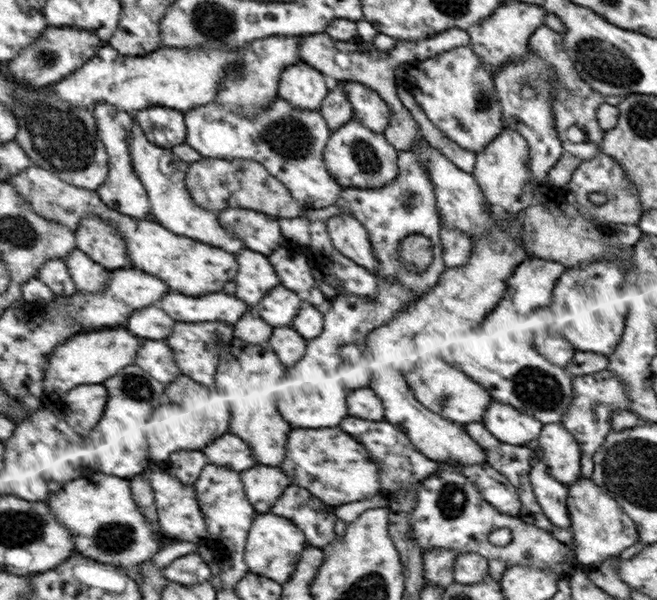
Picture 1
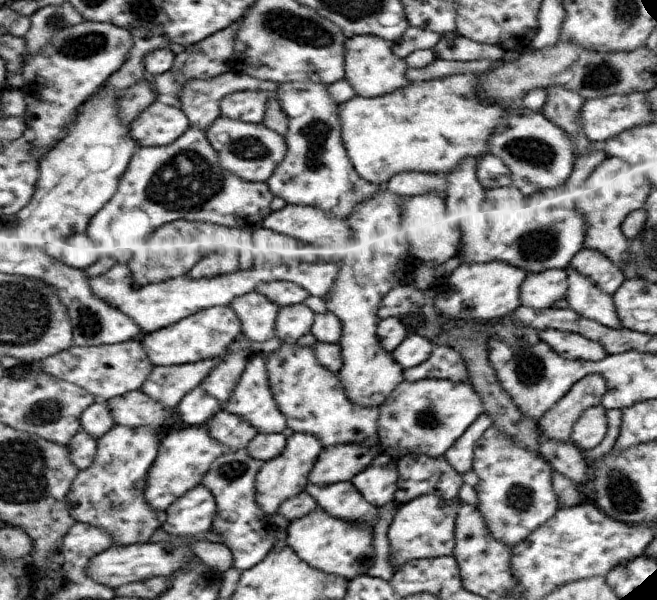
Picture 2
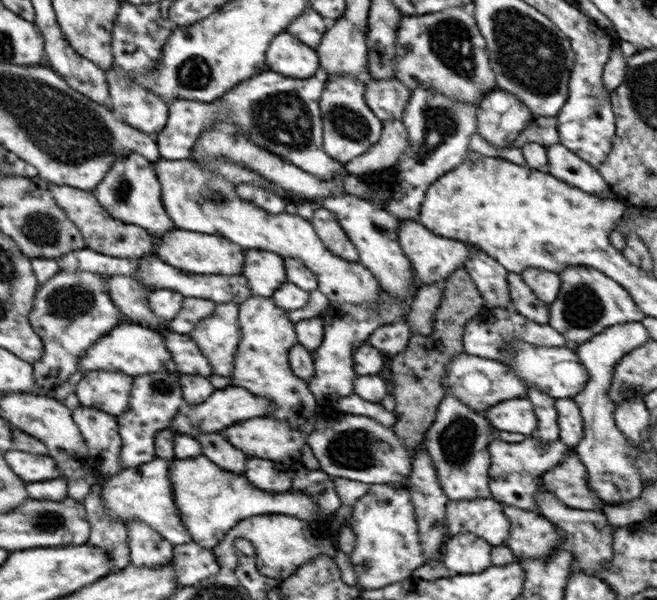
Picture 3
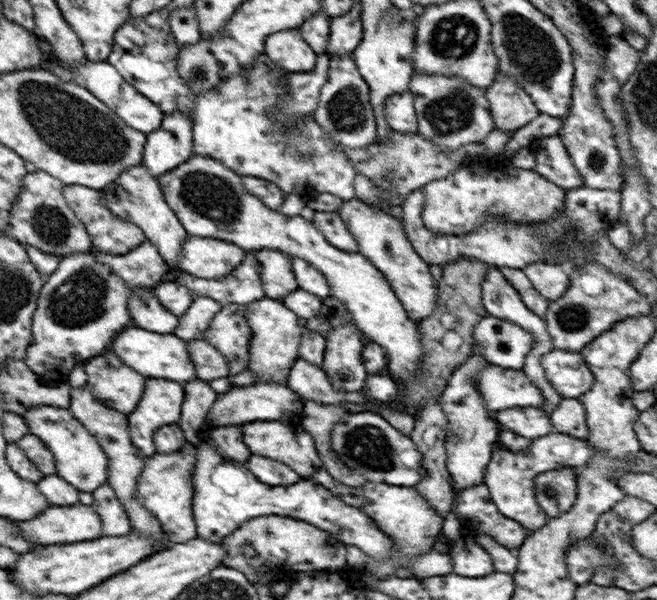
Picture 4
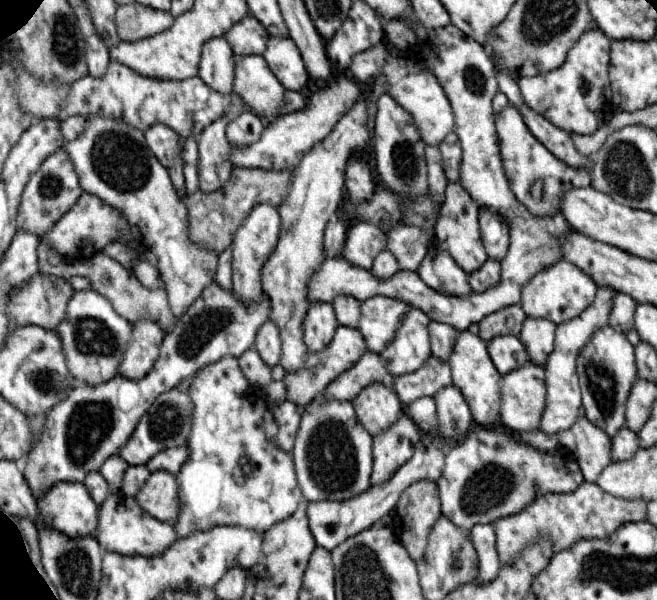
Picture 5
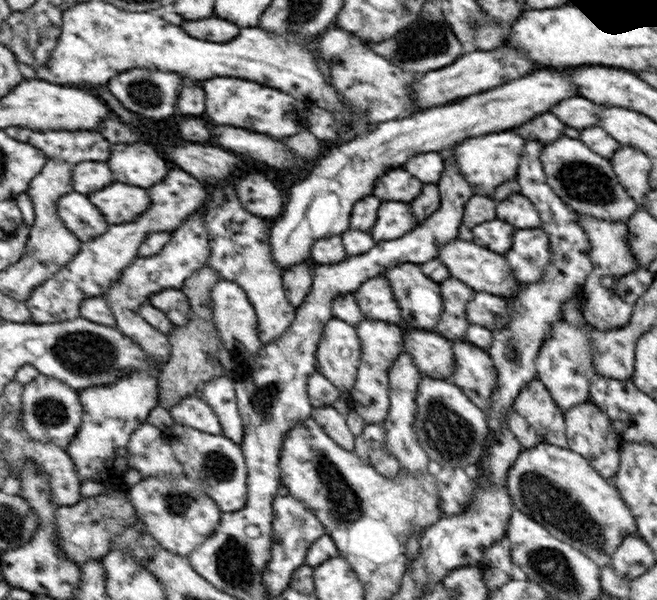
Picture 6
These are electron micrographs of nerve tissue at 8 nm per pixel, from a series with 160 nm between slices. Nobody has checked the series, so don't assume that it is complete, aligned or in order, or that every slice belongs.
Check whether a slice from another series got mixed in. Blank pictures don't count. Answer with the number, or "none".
none

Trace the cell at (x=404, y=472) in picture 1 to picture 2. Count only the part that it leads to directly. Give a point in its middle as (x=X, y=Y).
(x=446, y=362)

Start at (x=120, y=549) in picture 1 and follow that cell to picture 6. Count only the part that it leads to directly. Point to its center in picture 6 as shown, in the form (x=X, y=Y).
(x=492, y=158)

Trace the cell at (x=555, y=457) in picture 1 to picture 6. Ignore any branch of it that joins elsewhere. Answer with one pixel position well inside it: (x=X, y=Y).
(x=88, y=175)

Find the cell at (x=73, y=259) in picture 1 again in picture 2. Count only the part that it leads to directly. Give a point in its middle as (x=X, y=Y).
(x=135, y=409)

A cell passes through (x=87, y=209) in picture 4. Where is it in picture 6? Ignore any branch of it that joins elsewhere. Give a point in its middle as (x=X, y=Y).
(x=534, y=402)

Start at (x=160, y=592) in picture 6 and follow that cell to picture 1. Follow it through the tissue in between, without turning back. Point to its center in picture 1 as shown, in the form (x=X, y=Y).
(x=460, y=96)

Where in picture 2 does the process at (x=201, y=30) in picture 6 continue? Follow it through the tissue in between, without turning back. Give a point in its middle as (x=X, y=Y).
(x=590, y=430)

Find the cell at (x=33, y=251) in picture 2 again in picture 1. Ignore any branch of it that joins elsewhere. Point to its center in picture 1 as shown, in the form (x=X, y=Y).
(x=123, y=192)

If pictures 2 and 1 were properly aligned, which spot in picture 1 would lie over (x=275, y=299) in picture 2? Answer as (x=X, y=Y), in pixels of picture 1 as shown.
(x=286, y=281)

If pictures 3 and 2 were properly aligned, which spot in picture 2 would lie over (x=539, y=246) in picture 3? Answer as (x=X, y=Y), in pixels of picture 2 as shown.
(x=468, y=137)

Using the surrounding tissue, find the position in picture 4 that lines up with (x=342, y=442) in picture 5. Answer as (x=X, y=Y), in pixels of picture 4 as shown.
(x=214, y=215)

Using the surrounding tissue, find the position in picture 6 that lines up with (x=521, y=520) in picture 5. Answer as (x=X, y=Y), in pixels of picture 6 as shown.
(x=628, y=349)

